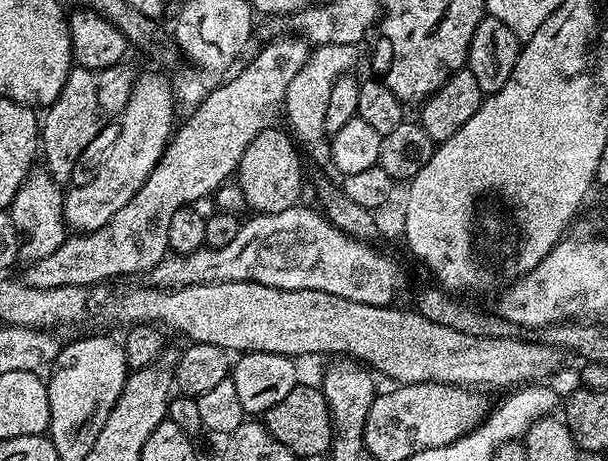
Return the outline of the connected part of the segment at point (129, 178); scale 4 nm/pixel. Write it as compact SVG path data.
M146 73L137 78L117 122L118 134L115 135L110 150L103 155L94 178L87 185L78 185L71 193L65 194L62 220L71 230L91 233L104 227L104 223L108 223L112 215L116 215L116 211L120 211L120 207L127 205L132 195L136 195L136 191L144 187L148 175L158 166L158 160L162 158L176 129L174 109L176 110L176 94L169 76L166 78L158 73Z

